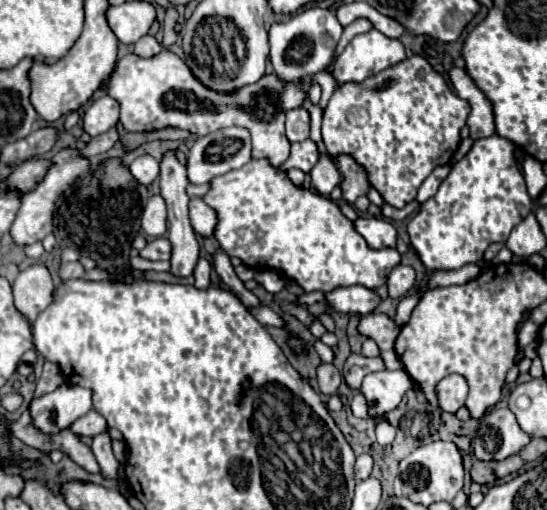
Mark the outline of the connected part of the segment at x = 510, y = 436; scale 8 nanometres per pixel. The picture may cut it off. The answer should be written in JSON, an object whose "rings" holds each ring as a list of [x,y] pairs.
{"rings":[[[494,407],[482,419],[478,435],[472,443],[476,459],[502,461],[522,447],[526,447],[530,435],[524,433],[508,407]]]}

